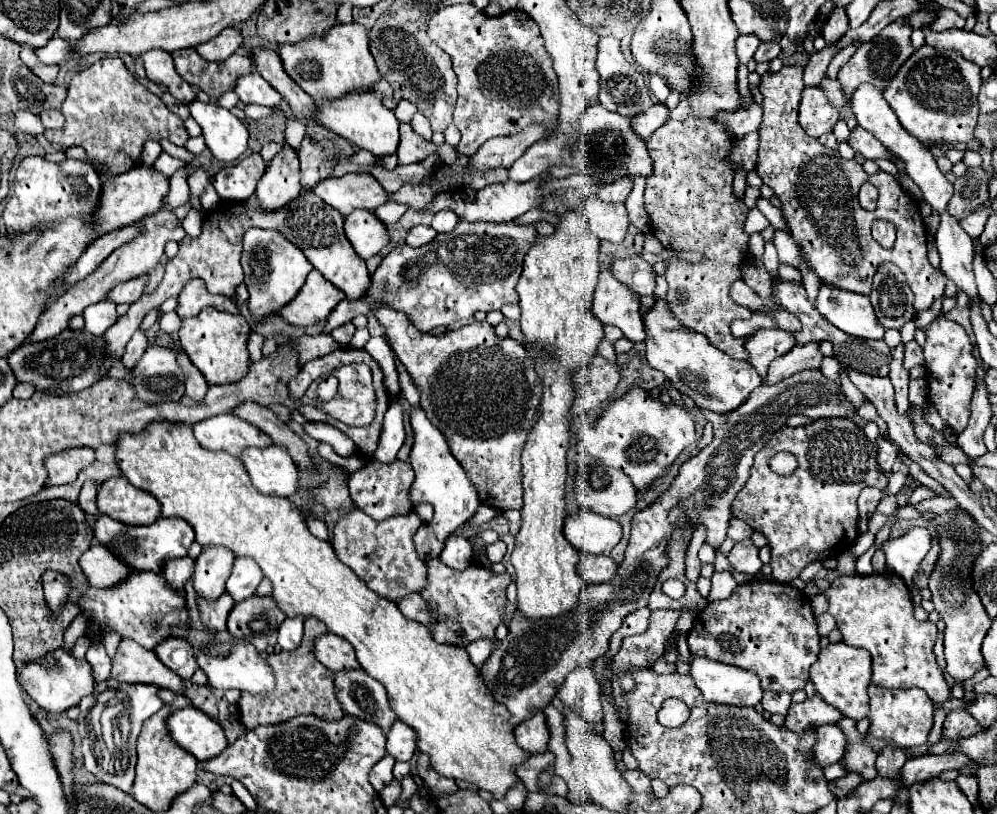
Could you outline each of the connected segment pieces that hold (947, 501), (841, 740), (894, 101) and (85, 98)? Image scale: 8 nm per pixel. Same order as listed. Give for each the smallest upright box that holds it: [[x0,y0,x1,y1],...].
[[915,497,957,515],[813,725,845,767],[883,45,981,143],[45,57,189,175]]

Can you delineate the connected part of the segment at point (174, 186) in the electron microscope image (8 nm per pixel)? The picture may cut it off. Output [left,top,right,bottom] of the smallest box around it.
[161,169,189,209]

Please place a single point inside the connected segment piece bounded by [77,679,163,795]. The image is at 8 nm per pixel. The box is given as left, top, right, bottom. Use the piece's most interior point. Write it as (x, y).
(112, 760)

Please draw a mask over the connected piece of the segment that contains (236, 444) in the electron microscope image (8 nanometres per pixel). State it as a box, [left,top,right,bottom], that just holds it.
[193,413,271,457]

